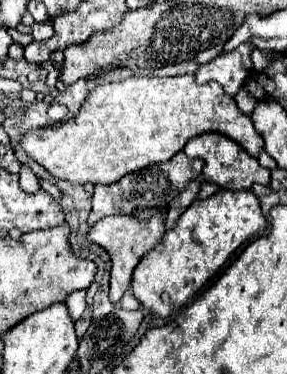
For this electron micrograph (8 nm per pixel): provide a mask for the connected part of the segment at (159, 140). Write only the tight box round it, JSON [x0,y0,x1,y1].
[19,75,263,185]

